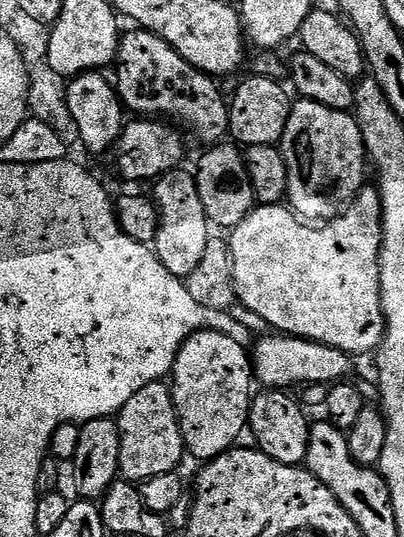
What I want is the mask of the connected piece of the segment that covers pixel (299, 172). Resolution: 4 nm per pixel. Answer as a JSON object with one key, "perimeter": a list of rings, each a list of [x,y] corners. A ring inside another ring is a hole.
{"perimeter":[[[296,99],[285,126],[281,151],[289,170],[286,203],[304,221],[334,220],[344,205],[354,200],[365,187],[363,163],[368,163],[369,157],[363,147],[363,132],[351,112],[333,110],[312,100]]]}

